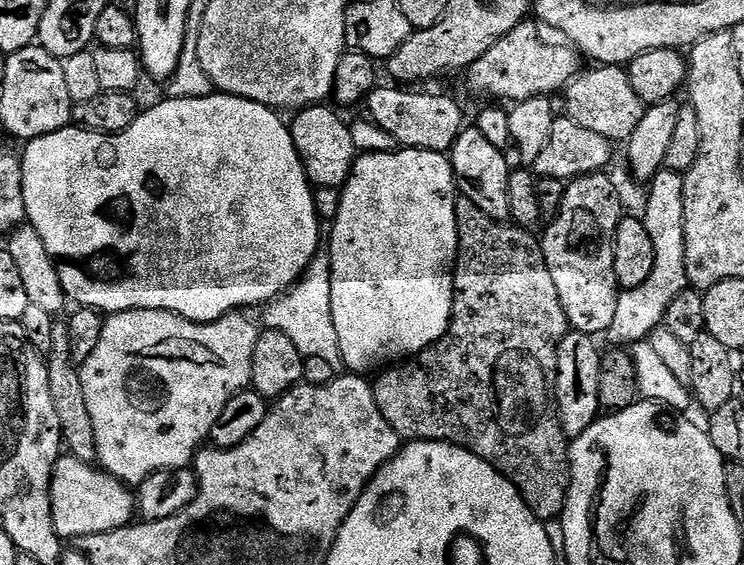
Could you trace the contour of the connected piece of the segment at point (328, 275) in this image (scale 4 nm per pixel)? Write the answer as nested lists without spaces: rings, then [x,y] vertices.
[[[328,250],[317,252],[308,269],[287,292],[275,300],[268,301],[264,312],[263,327],[269,332],[281,332],[294,342],[294,347],[305,357],[322,358],[337,370],[344,368],[342,346],[338,346],[338,330],[334,330],[334,310],[330,302],[332,289],[332,253]]]

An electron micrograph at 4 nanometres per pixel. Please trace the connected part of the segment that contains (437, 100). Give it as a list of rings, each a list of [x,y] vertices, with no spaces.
[[[378,86],[368,96],[366,109],[371,121],[392,136],[397,145],[451,153],[462,131],[459,102],[448,96],[435,96],[432,92],[412,92],[416,90],[404,86],[391,87]]]

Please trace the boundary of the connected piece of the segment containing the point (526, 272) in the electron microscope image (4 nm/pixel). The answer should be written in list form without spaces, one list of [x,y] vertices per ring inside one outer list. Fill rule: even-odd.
[[[463,198],[456,201],[456,221],[458,222],[458,234],[460,235],[460,249],[456,255],[456,293],[454,294],[454,302],[452,303],[452,321],[448,327],[448,333],[444,335],[437,344],[431,344],[426,350],[422,350],[417,356],[411,357],[403,362],[397,363],[395,366],[389,366],[375,377],[372,384],[372,393],[378,402],[378,410],[382,410],[382,414],[386,418],[386,422],[390,422],[390,426],[394,426],[394,430],[405,441],[411,442],[413,440],[441,440],[447,444],[457,444],[459,448],[470,450],[474,454],[478,454],[478,458],[482,458],[486,462],[490,462],[490,466],[494,466],[498,471],[507,478],[522,494],[522,498],[530,506],[530,510],[545,522],[557,519],[564,514],[564,507],[566,506],[566,498],[568,497],[568,484],[572,481],[572,469],[570,467],[570,440],[565,436],[562,426],[560,425],[560,410],[556,406],[556,367],[558,366],[558,346],[562,342],[562,338],[567,336],[570,331],[570,325],[566,314],[562,310],[562,302],[558,298],[558,290],[554,287],[554,278],[550,278],[550,266],[546,266],[546,258],[544,257],[544,250],[539,239],[534,238],[535,235],[531,231],[525,231],[523,228],[517,226],[512,222],[505,222],[503,220],[495,220],[486,214],[482,214],[482,210],[478,210],[478,206],[474,206],[474,202],[465,200]]]

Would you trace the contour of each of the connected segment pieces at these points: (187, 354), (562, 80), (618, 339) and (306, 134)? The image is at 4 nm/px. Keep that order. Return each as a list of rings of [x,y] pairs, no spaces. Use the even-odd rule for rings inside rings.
[[[130,310],[129,312],[114,312],[105,319],[102,339],[98,342],[94,354],[79,365],[83,393],[86,396],[86,407],[94,424],[94,440],[97,443],[97,461],[104,471],[117,476],[123,484],[139,486],[147,476],[154,472],[170,471],[177,468],[187,468],[195,461],[197,452],[211,437],[214,422],[218,422],[218,414],[226,410],[226,402],[238,393],[245,391],[252,382],[252,359],[254,346],[258,335],[255,328],[244,314],[229,314],[218,318],[209,324],[195,324],[193,320],[182,318],[173,312],[162,310]]]
[[[532,22],[514,26],[506,38],[498,38],[498,42],[494,42],[494,46],[478,58],[478,62],[466,69],[468,84],[484,96],[497,96],[500,102],[519,102],[535,96],[555,97],[555,92],[563,93],[569,82],[582,71],[581,53],[575,47],[564,44],[547,44]]]
[[[664,169],[650,182],[650,196],[642,219],[654,245],[654,269],[649,278],[636,288],[621,291],[617,313],[608,327],[606,338],[614,346],[632,346],[647,339],[654,329],[661,327],[665,312],[678,294],[689,287],[686,272],[685,196],[681,173]]]
[[[313,106],[302,108],[290,120],[294,146],[304,163],[304,169],[309,181],[316,188],[330,186],[343,189],[345,182],[352,172],[353,162],[358,155],[357,148],[352,140],[349,121],[339,116],[341,113],[335,107]]]

